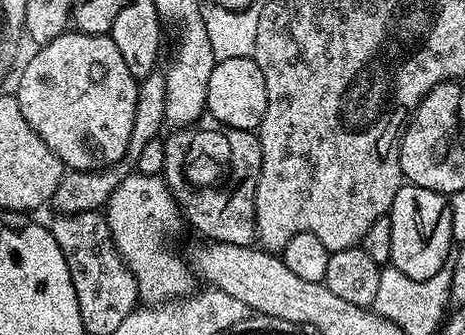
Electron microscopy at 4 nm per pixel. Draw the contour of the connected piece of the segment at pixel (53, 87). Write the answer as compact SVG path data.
M67 30L50 43L41 44L38 51L26 63L18 79L16 98L24 121L56 153L63 168L71 171L102 171L106 167L121 164L132 137L132 125L136 121L136 101L139 80L128 73L120 49L109 35L86 35L80 30Z

